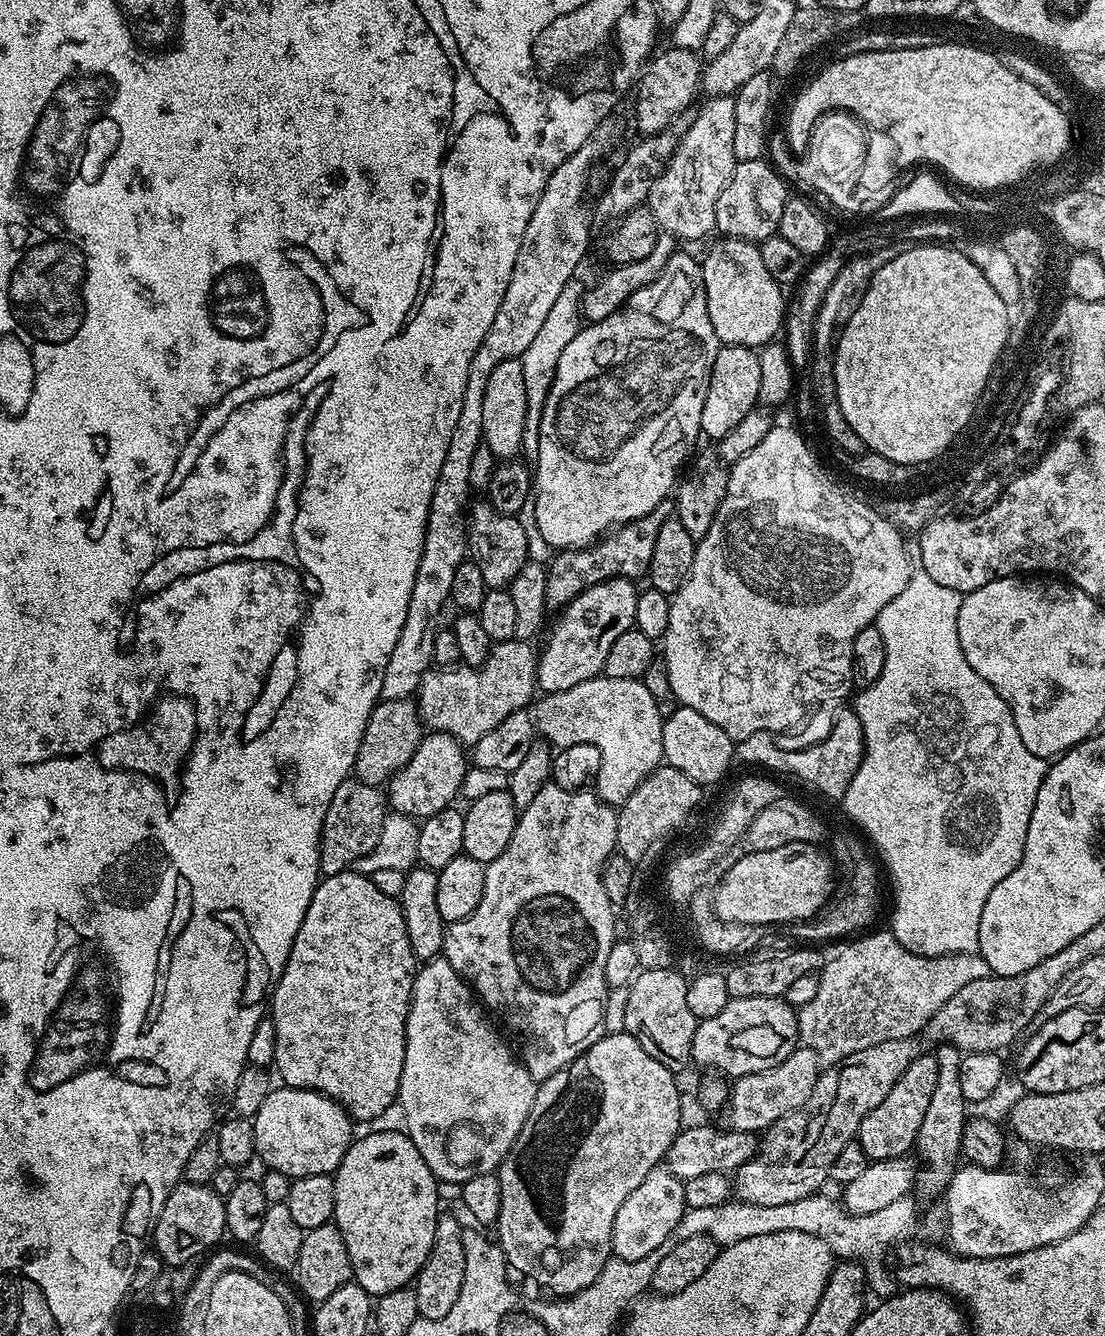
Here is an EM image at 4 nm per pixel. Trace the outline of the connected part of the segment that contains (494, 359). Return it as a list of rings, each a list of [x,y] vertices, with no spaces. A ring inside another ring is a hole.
[[[616,114],[607,116],[594,130],[594,134],[590,134],[590,138],[586,138],[586,142],[582,142],[582,146],[578,146],[578,150],[574,150],[574,154],[570,154],[570,158],[566,158],[566,162],[562,162],[562,166],[558,166],[558,170],[554,170],[554,174],[550,174],[550,182],[546,182],[546,190],[542,190],[542,198],[538,198],[538,206],[534,206],[534,214],[530,214],[530,223],[526,225],[526,234],[522,234],[522,246],[518,250],[518,258],[514,262],[514,270],[510,274],[510,286],[506,286],[506,294],[502,298],[502,306],[498,306],[498,314],[494,314],[494,322],[490,322],[490,330],[486,330],[486,338],[482,338],[482,342],[478,346],[474,358],[470,358],[470,374],[466,374],[466,390],[462,394],[462,411],[458,413],[458,422],[454,426],[454,434],[450,434],[450,446],[446,450],[445,460],[442,461],[442,470],[438,470],[438,482],[434,486],[434,494],[430,498],[430,514],[426,522],[422,558],[418,562],[418,574],[414,578],[414,590],[410,590],[410,606],[406,610],[406,622],[402,622],[402,634],[398,634],[398,646],[394,646],[394,654],[390,654],[390,662],[386,662],[386,670],[382,678],[380,700],[411,697],[419,689],[420,680],[424,676],[424,673],[433,667],[432,655],[434,654],[434,638],[438,631],[436,626],[438,610],[442,610],[442,602],[446,602],[450,598],[450,586],[454,582],[454,570],[458,570],[458,566],[465,560],[466,553],[468,552],[466,509],[470,504],[468,495],[473,491],[470,486],[470,461],[474,458],[474,450],[482,447],[484,438],[482,434],[482,397],[486,395],[486,382],[490,382],[490,374],[494,374],[494,369],[502,366],[502,362],[515,360],[524,355],[525,350],[530,346],[530,342],[534,342],[534,337],[538,335],[538,330],[542,330],[542,322],[546,322],[546,314],[550,314],[550,310],[554,307],[554,302],[558,298],[558,294],[562,294],[562,286],[566,286],[566,282],[570,282],[577,275],[576,264],[582,263],[584,255],[588,252],[588,220],[584,217],[584,195],[588,192],[588,179],[592,176],[592,167],[611,150],[612,144],[619,142],[620,135],[624,132],[624,124],[618,117],[619,115]]]

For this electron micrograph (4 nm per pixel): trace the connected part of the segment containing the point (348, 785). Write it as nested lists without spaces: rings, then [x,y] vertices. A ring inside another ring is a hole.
[[[355,778],[343,780],[330,798],[326,818],[320,835],[320,870],[324,876],[333,876],[351,869],[352,864],[369,855],[374,846],[379,844],[383,820],[390,808],[386,796],[380,788],[366,786],[366,782]]]

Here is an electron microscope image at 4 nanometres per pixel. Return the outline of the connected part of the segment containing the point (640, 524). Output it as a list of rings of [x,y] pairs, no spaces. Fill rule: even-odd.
[[[662,503],[650,514],[612,529],[610,534],[601,536],[595,544],[589,544],[586,548],[557,551],[547,565],[546,606],[548,609],[563,610],[573,598],[590,586],[601,584],[604,580],[613,580],[615,576],[623,576],[624,579],[633,582],[639,581],[639,576],[640,579],[647,577],[650,554],[654,554],[654,538],[658,538],[658,530],[662,522],[669,519],[673,512],[671,503]]]

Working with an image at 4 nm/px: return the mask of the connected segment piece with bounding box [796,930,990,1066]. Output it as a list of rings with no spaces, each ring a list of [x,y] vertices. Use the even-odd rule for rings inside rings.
[[[884,930],[884,932],[874,933],[873,936],[863,936],[864,935],[861,935],[859,938],[856,938],[861,938],[861,940],[853,939],[851,942],[848,942],[853,942],[853,944],[846,945],[845,948],[829,962],[829,964],[827,961],[827,963],[823,965],[822,971],[818,976],[820,981],[818,994],[814,994],[814,999],[810,1002],[806,1002],[806,1006],[799,1009],[796,1017],[798,1030],[800,1031],[799,1043],[803,1045],[803,1047],[818,1053],[821,1061],[828,1066],[835,1066],[850,1054],[858,1054],[862,1050],[866,1050],[868,1046],[874,1046],[878,1042],[886,1042],[887,1040],[906,1040],[915,1037],[917,1034],[923,1033],[924,1028],[928,1024],[928,1019],[930,1019],[946,1001],[950,998],[954,998],[954,994],[958,994],[958,990],[962,990],[962,986],[967,986],[969,982],[978,982],[978,978],[986,978],[990,974],[988,964],[976,952],[959,952],[953,956],[919,956],[901,946],[901,944],[896,941],[896,938],[892,935],[891,931]]]

